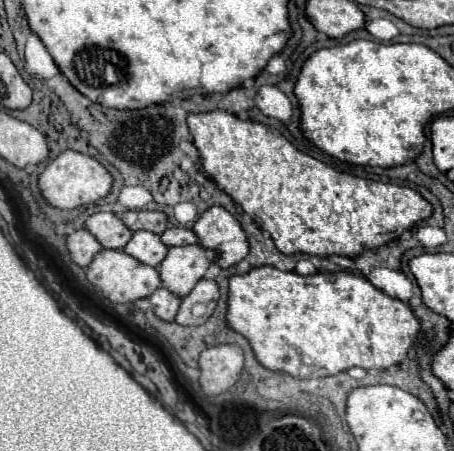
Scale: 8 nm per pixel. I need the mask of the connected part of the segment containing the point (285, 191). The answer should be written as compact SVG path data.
M211 110L187 116L193 144L201 158L205 174L247 212L259 228L267 230L283 254L313 256L357 256L363 250L375 250L433 214L431 204L411 188L373 182L347 172L339 172L303 152L299 152L279 130L259 122L239 120L225 110Z

